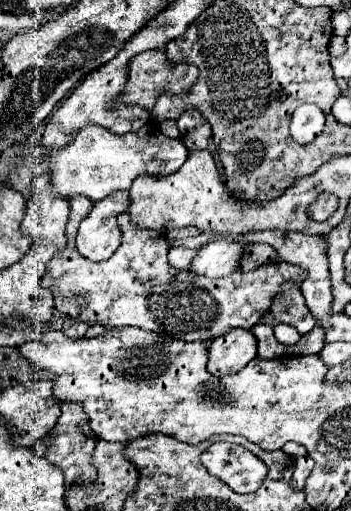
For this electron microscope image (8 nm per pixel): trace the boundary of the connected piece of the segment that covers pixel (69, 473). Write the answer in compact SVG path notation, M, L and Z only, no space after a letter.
M63 402L58 423L50 431L50 436L53 436L53 446L47 448L45 456L51 464L55 464L63 470L67 486L73 486L79 480L81 480L81 484L83 482L89 484L89 480L91 480L91 476L89 476L89 470L93 468L91 466L91 454L93 454L97 436L92 431L89 422L89 417L84 412L82 404Z

